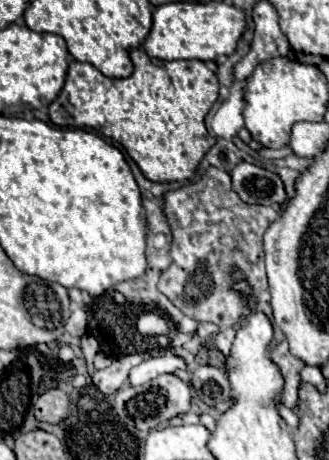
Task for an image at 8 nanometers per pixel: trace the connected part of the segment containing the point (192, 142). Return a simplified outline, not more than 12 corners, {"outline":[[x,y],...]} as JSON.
{"outline":[[136,48],[108,78],[70,62],[48,116],[124,146],[152,182],[194,176],[214,144],[202,60]]}

